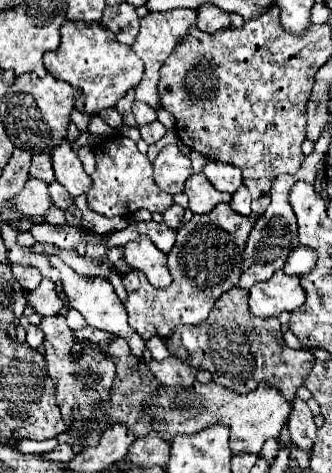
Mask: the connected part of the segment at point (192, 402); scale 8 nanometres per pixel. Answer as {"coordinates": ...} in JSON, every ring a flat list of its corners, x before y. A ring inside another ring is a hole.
{"coordinates":[[195,381,189,387,175,385,175,387,161,387,161,393,149,397,145,401,145,407,149,409,151,415,151,425,155,431,161,433,163,441,171,445,173,437,179,433,193,435,201,429,207,429,209,425,227,425,231,431,229,443,231,443,231,453,241,455,241,453,259,453,263,443,269,437,279,437,283,425,287,423,287,417,291,413,291,403,285,401,277,389,271,389,269,385,261,383,257,391,239,395,233,393,231,389,225,389,215,383,199,383]]}

